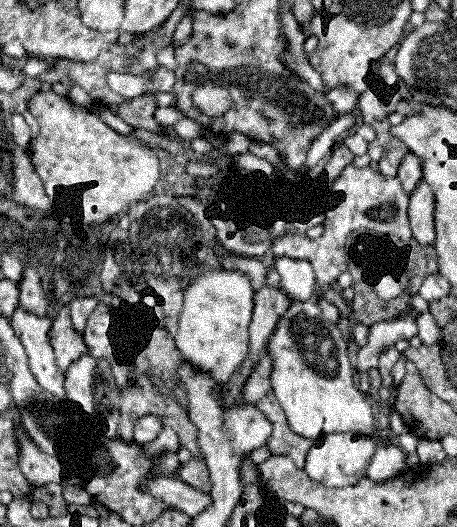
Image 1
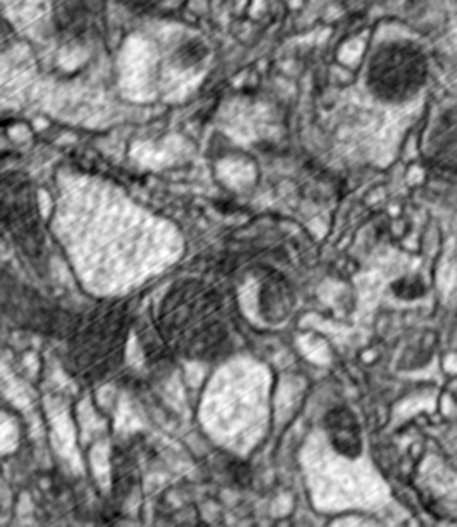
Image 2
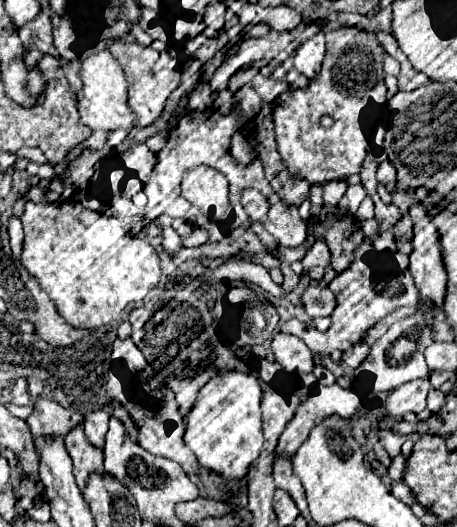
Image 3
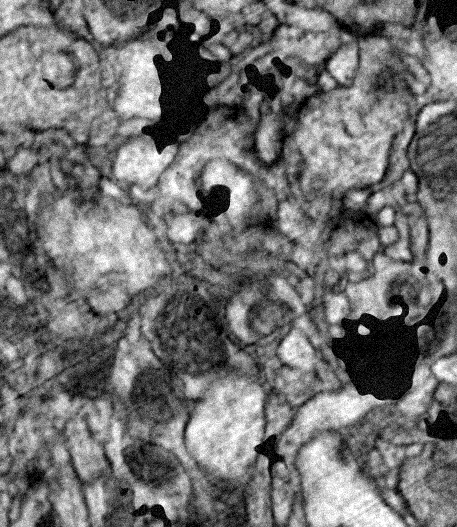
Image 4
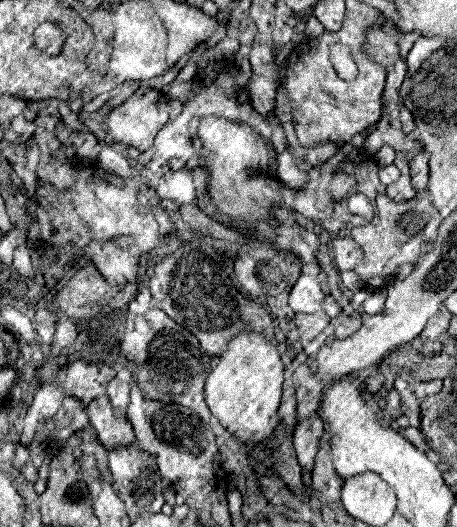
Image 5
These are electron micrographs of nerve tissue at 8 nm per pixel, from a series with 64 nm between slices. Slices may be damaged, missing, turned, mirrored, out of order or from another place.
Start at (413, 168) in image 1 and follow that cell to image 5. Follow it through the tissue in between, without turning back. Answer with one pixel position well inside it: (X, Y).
(419, 165)

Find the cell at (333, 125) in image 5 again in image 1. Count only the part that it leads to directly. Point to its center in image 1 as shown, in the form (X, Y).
(371, 8)

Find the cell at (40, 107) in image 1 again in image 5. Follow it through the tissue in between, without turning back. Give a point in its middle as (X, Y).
(110, 204)

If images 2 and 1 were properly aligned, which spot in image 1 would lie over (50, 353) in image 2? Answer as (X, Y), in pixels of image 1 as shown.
(28, 280)

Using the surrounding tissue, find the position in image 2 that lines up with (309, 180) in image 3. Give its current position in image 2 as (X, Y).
(341, 173)

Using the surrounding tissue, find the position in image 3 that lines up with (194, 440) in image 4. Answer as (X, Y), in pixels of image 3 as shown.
(193, 447)

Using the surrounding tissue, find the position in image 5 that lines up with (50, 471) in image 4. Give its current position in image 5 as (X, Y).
(73, 439)

